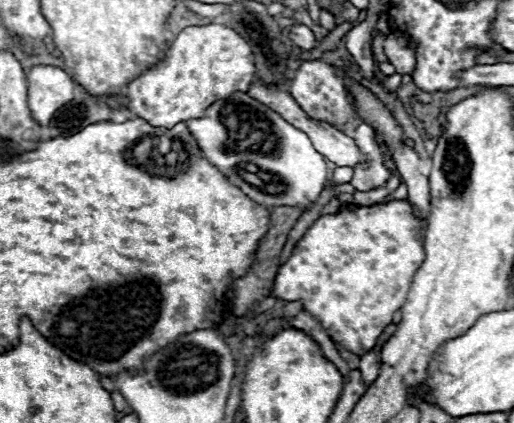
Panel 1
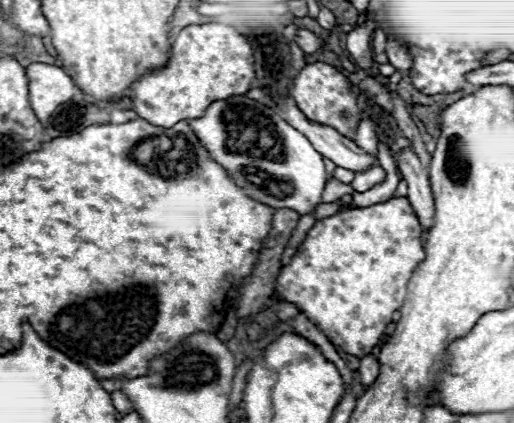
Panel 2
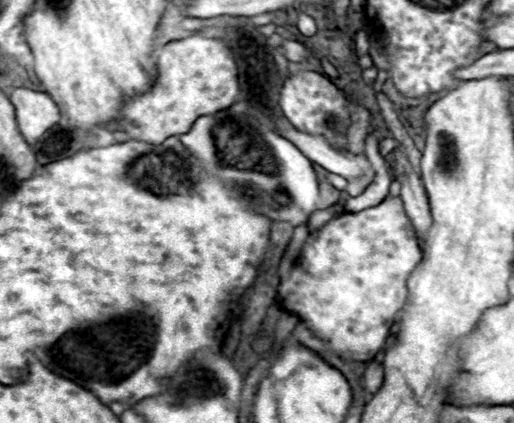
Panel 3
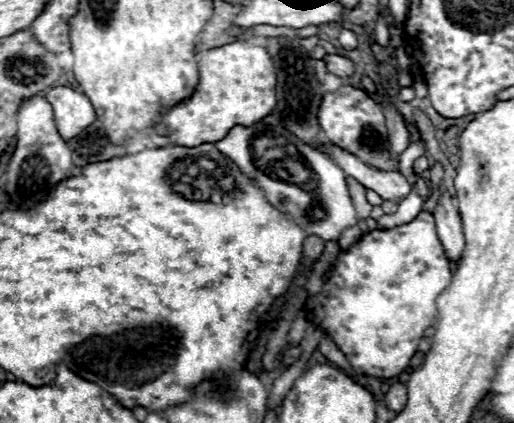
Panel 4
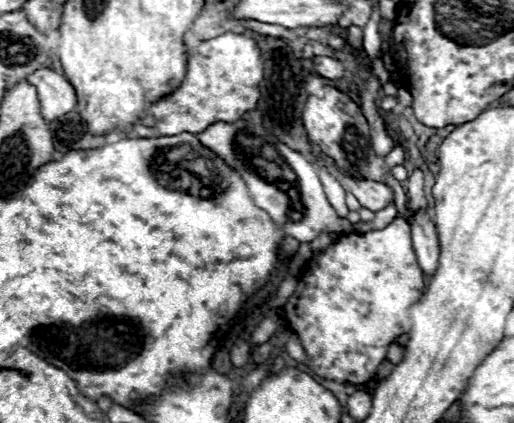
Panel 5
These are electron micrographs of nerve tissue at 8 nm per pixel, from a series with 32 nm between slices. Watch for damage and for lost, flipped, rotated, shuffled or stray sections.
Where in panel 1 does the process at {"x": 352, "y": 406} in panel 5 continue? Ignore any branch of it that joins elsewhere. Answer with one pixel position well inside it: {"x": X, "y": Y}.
{"x": 370, "y": 365}

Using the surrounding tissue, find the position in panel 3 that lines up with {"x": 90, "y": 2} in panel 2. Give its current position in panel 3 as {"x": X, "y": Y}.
{"x": 70, "y": 26}

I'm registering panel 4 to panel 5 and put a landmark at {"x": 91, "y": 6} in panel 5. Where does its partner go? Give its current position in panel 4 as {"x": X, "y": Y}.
{"x": 102, "y": 21}

